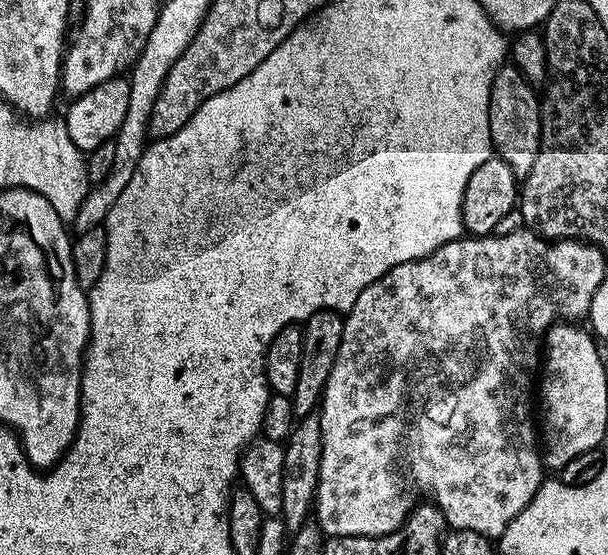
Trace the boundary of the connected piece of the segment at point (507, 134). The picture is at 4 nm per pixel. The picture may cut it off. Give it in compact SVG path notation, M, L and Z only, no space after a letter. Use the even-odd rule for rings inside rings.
M503 64L498 74L494 76L494 82L490 88L490 115L492 118L492 145L496 150L497 156L504 159L504 163L508 163L508 167L512 167L515 177L525 179L528 171L532 171L532 163L534 157L538 154L538 136L542 130L542 122L540 120L540 97L536 92L535 86L527 81L522 73L513 64Z

